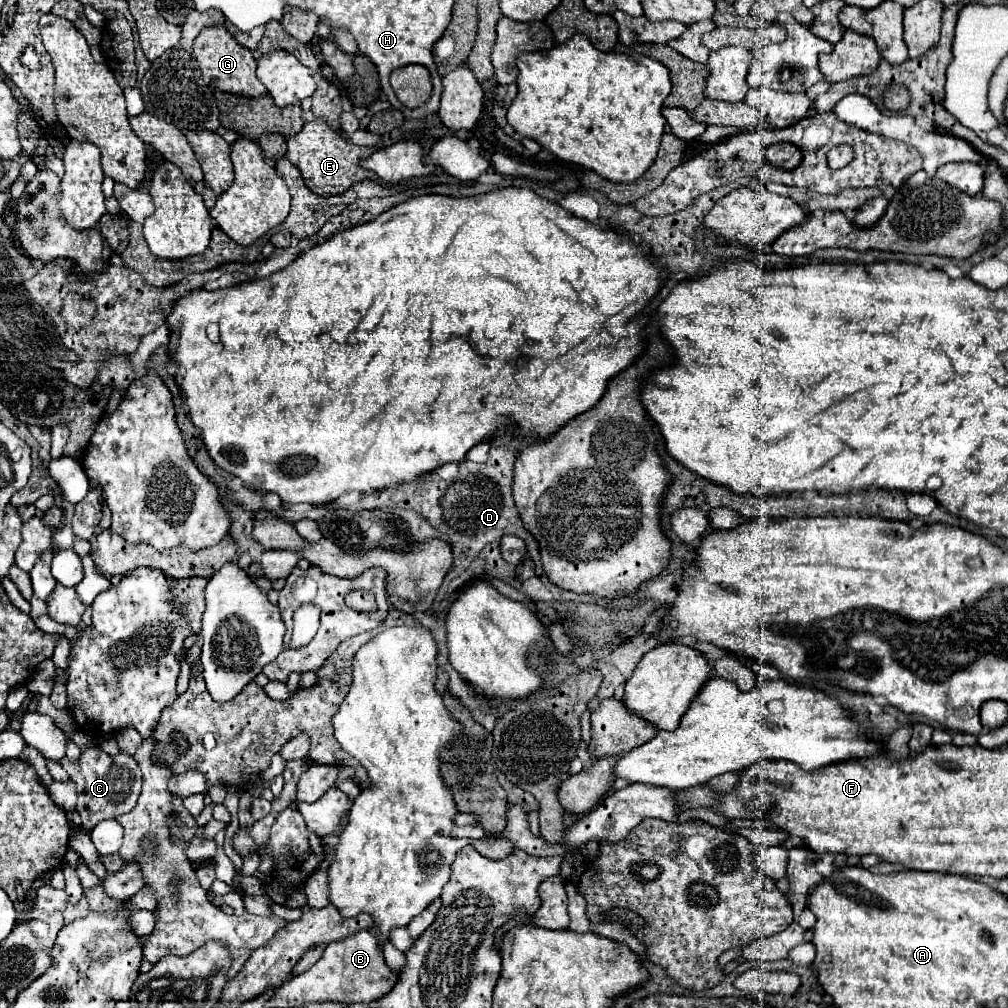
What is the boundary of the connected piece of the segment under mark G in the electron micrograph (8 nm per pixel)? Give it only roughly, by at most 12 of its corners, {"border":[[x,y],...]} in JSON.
{"border":[[206,27],[194,55],[208,87],[262,97],[254,55],[226,27]]}

